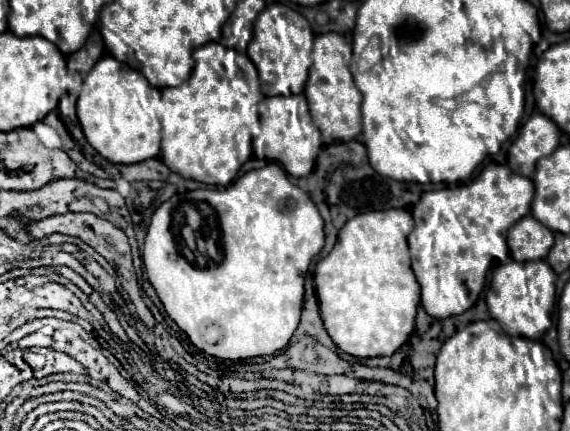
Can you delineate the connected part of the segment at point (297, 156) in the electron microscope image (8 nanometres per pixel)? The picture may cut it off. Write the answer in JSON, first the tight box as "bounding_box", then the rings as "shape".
{"bounding_box":[253,94,322,177],"shape":[[[304,94],[290,97],[264,97],[260,107],[260,135],[253,139],[253,154],[258,159],[280,163],[292,177],[308,177],[322,149],[322,137],[312,123]]]}

